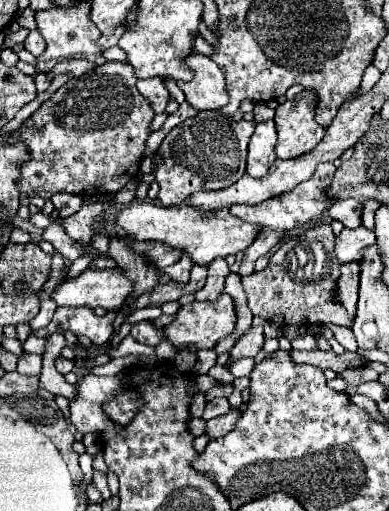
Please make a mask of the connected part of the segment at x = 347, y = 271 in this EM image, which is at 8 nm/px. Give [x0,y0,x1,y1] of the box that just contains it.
[337,261,359,315]

